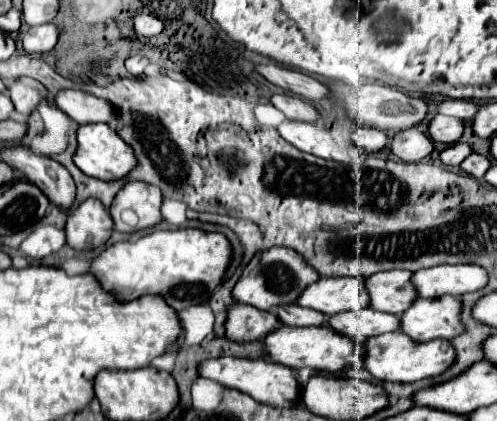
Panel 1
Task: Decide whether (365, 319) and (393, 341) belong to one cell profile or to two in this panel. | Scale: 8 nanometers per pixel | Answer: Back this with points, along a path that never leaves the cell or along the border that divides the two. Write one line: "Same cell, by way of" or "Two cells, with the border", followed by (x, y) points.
Two cells, with the border (359, 344), (362, 343), (364, 340), (367, 340), (368, 338), (376, 337), (380, 334), (400, 331)

